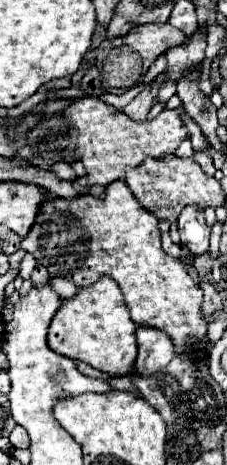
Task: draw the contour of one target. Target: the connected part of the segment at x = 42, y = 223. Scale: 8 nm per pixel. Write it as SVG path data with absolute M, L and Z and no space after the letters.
M114 181L110 187L104 187L102 197L94 195L78 195L74 199L62 199L54 197L48 191L44 191L46 199L42 201L34 227L30 229L30 235L22 239L20 247L26 249L36 257L40 265L48 269L50 275L64 277L76 285L90 285L94 279L100 275L110 275L118 285L124 295L126 307L130 309L132 321L136 325L146 325L146 327L156 327L162 329L164 333L170 335L174 341L176 351L186 353L188 347L184 345L184 339L188 335L196 337L202 343L210 343L206 337L206 323L200 315L200 303L202 303L202 289L192 281L192 277L186 273L184 265L178 259L172 259L170 255L164 253L160 245L160 229L158 229L158 219L148 213L132 195L128 185L124 181Z

